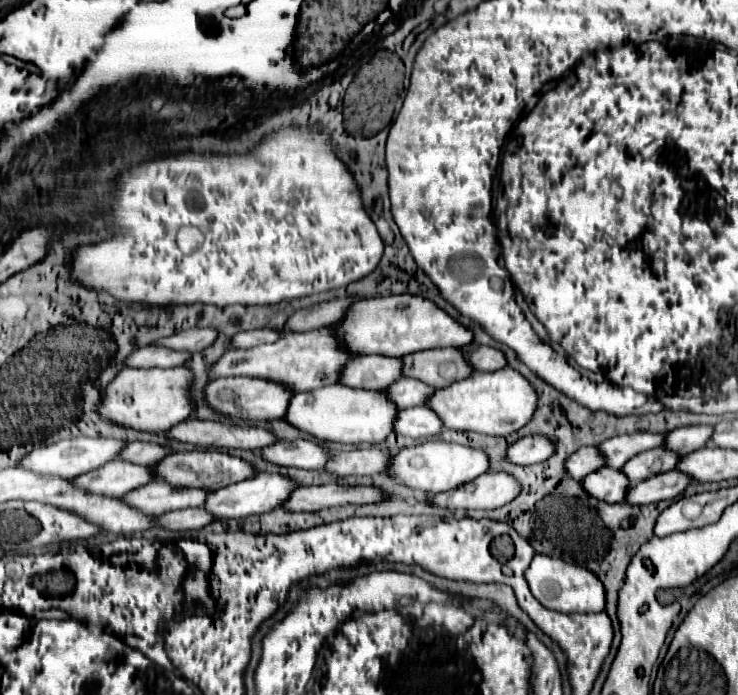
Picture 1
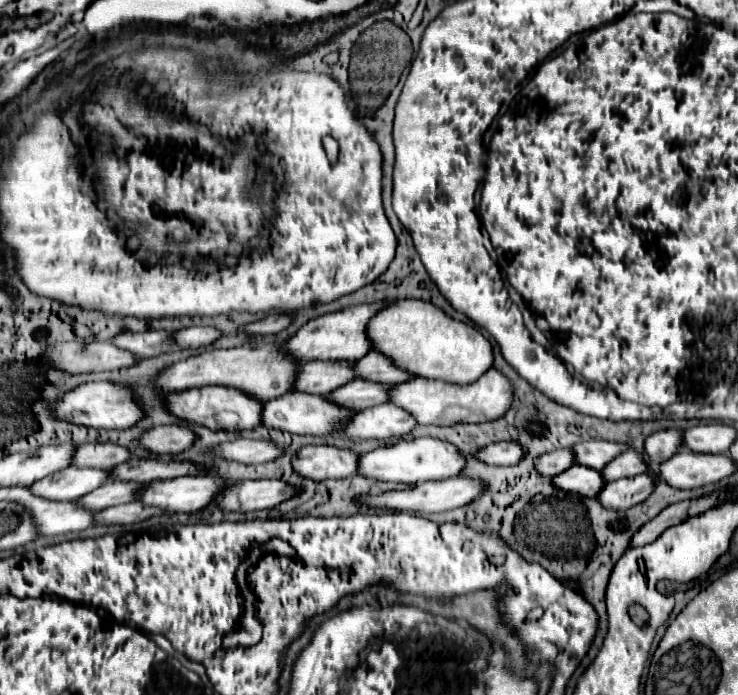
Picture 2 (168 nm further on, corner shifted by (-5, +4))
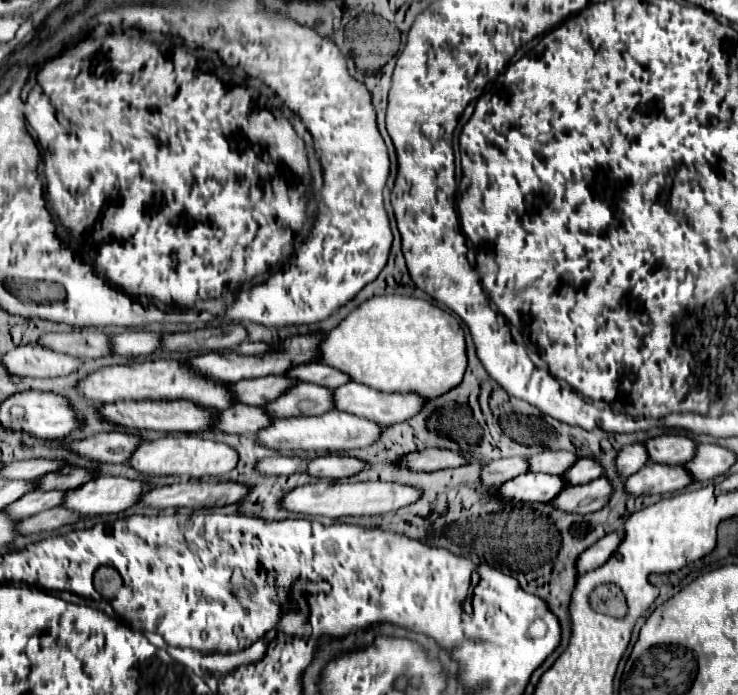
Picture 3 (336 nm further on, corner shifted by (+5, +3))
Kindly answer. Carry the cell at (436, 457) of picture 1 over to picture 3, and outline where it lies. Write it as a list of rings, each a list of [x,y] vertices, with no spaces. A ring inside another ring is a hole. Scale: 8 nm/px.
[[[340,454],[320,456],[312,460],[308,466],[308,474],[316,478],[328,478],[328,480],[352,478],[362,470],[364,470],[364,460],[358,460],[352,456],[340,456]]]

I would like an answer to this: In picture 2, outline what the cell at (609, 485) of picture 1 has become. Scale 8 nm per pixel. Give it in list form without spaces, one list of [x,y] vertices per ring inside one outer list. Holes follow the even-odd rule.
[[[572,465],[570,469],[552,477],[552,485],[560,487],[566,493],[578,493],[584,497],[596,497],[596,491],[604,485],[604,477],[598,471],[588,467]]]

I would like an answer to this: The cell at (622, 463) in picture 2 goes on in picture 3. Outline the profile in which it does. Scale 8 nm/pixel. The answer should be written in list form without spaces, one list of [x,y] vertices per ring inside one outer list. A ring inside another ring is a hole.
[[[580,458],[580,460],[564,474],[564,478],[566,478],[568,484],[586,484],[586,482],[596,480],[596,478],[600,478],[600,476],[604,476],[604,468],[602,468],[598,462],[594,462],[592,458]]]

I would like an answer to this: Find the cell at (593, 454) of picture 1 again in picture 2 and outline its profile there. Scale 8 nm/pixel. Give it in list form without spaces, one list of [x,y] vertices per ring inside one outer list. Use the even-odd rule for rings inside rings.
[[[568,449],[550,451],[536,459],[536,471],[542,477],[558,475],[560,471],[566,471],[570,465],[572,465],[572,451],[568,451]]]

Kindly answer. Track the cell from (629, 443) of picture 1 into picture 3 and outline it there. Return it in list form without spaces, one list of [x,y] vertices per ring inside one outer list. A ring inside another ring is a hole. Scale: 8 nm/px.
[[[550,450],[542,452],[538,456],[530,458],[530,472],[544,472],[544,474],[564,474],[570,464],[578,460],[578,454],[574,452],[562,452],[562,450]]]

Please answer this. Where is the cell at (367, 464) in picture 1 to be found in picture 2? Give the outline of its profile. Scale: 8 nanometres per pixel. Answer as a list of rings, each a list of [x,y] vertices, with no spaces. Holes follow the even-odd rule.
[[[310,445],[292,457],[292,469],[308,479],[340,479],[356,473],[358,455],[330,445]]]

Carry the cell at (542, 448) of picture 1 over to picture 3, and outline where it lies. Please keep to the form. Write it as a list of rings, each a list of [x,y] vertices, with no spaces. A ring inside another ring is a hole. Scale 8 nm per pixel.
[[[426,448],[420,452],[412,452],[406,456],[406,466],[420,472],[432,472],[442,468],[458,468],[462,464],[468,464],[470,458],[466,458],[462,452],[454,450],[438,450],[438,448]]]

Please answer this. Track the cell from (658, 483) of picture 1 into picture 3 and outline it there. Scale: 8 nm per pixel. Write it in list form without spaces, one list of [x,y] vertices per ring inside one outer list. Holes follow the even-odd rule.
[[[606,476],[596,478],[588,484],[578,486],[566,486],[556,500],[552,502],[556,508],[566,512],[578,512],[578,514],[590,514],[596,510],[602,510],[612,496],[612,484]]]

